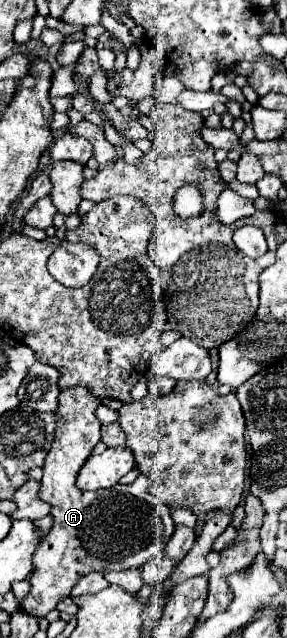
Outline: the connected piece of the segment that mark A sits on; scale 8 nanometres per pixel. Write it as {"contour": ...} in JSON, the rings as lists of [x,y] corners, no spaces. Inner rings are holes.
{"contour":[[[71,386],[59,394],[59,406],[55,410],[59,418],[55,440],[45,458],[39,488],[39,498],[51,504],[49,514],[53,516],[53,526],[39,544],[39,550],[35,550],[31,590],[21,600],[21,608],[37,618],[43,618],[57,606],[59,600],[67,598],[83,574],[95,570],[109,572],[141,568],[151,558],[163,554],[175,530],[171,510],[149,494],[151,480],[147,480],[143,474],[137,476],[137,480],[129,486],[117,484],[107,490],[83,492],[75,486],[77,472],[101,438],[101,422],[95,416],[97,406],[99,398],[93,396],[85,386]],[[101,556],[105,556],[105,560]]]}

